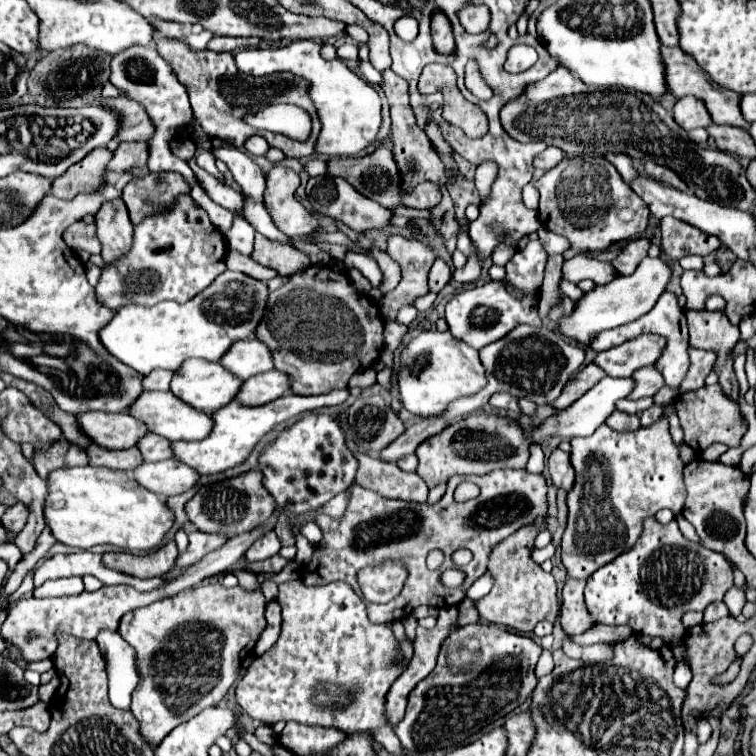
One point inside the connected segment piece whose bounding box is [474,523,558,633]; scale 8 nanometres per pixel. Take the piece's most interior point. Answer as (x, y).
(519, 583)

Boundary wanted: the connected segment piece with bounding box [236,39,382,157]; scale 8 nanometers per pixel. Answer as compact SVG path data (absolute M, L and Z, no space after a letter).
M312 39L292 41L280 49L248 49L236 53L236 65L246 75L272 75L272 73L294 73L310 83L310 99L318 111L322 131L316 141L318 155L330 157L352 157L370 147L382 125L380 97L376 89L362 77L352 73L344 61L326 61L320 57L320 43Z

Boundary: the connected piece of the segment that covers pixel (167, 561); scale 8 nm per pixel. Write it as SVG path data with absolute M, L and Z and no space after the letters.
M168 541L158 551L152 551L148 555L130 555L130 553L104 553L102 561L104 565L118 569L128 575L136 577L160 577L168 573L174 567L174 561L178 557L178 547L174 541Z

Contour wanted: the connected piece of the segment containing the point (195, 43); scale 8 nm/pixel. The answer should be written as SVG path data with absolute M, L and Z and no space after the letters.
M204 29L200 35L188 35L184 41L186 41L192 49L206 49L206 43L208 43L212 37L214 37L214 35Z

